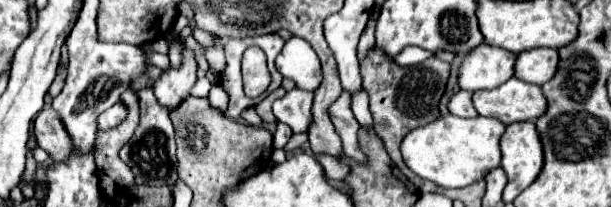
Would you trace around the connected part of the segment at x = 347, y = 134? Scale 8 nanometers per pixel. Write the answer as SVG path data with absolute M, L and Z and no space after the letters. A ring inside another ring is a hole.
M342 91L342 95L328 107L328 115L336 127L336 133L342 139L342 149L348 157L352 157L354 161L364 161L364 155L360 153L358 147L358 121L354 119L352 111L350 111L350 97L346 91Z

